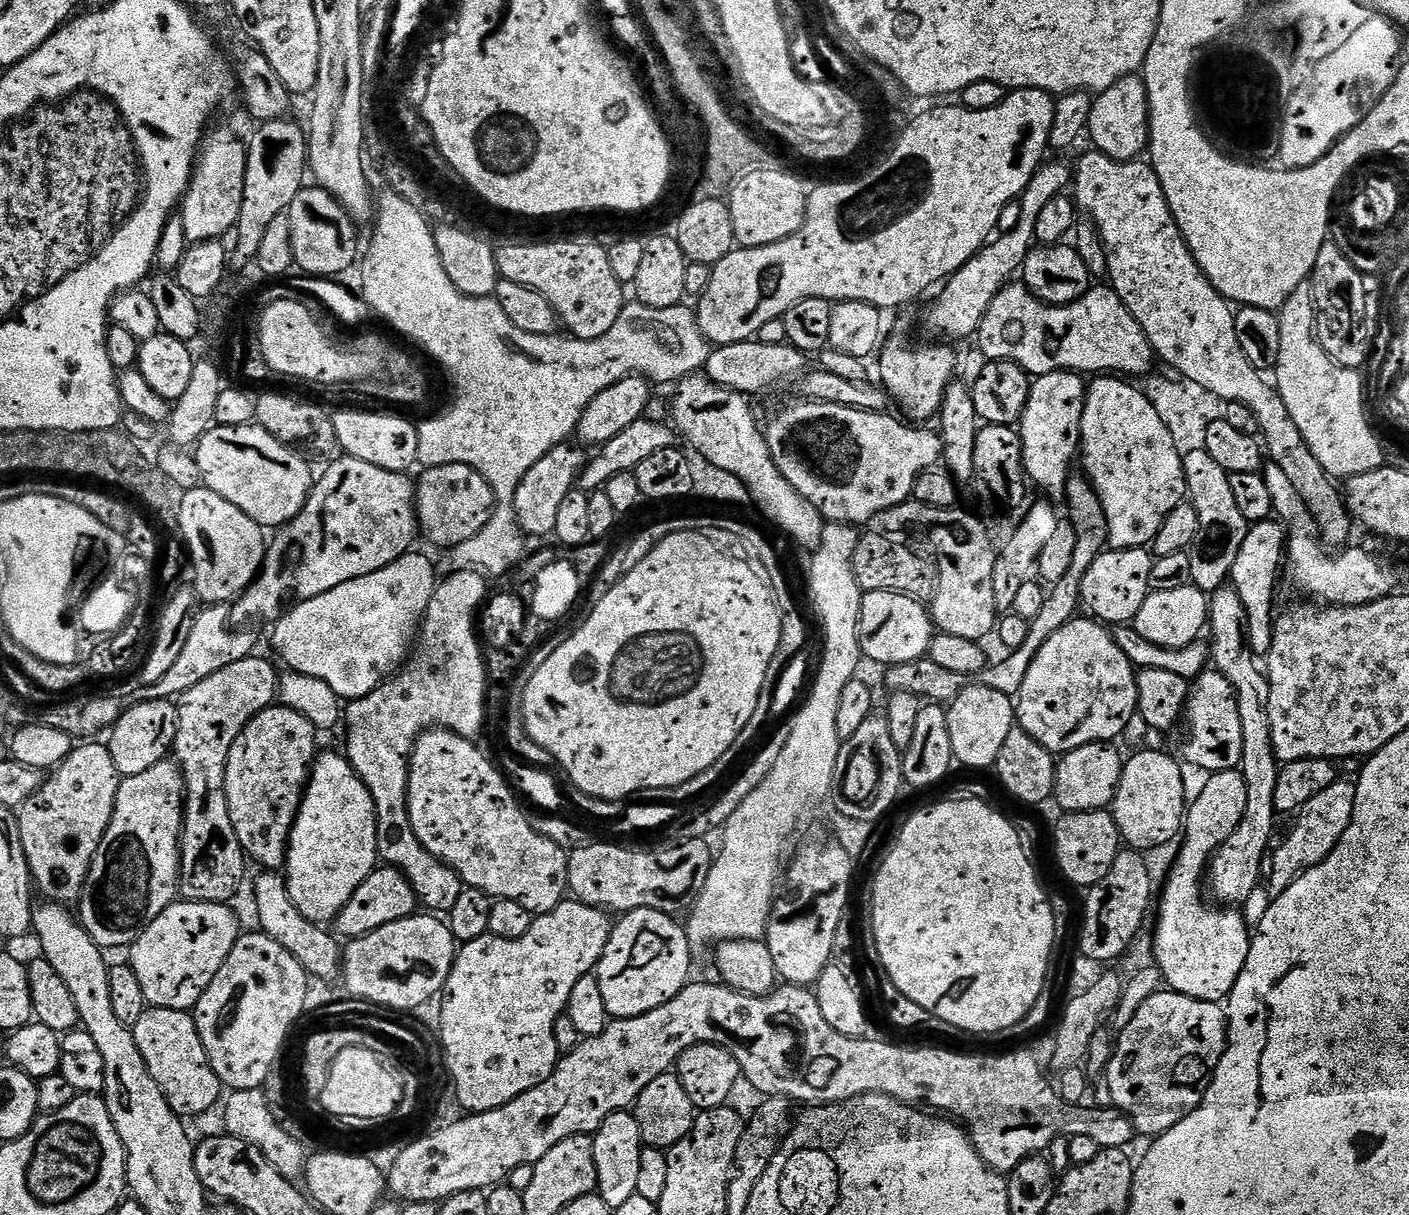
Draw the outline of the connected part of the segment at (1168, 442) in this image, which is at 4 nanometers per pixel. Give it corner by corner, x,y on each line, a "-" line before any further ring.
1104,374
1093,380
1096,381
1088,384
1086,406
1082,410
1079,450
1082,460
1084,456
1082,472
1098,494
1102,510
1106,510
1109,545
1112,548
1148,548
1158,530
1162,530
1166,514
1170,514
1174,506
1185,503
1188,487
1184,477
1184,458
1178,446
1174,446
1166,422
1158,418
1158,410
1154,410
1137,385
1136,388
1132,385
1135,383
1116,374

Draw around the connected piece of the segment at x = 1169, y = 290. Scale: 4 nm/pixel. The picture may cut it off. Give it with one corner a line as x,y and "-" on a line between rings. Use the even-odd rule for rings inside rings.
1095,150
1075,161
1074,189
1075,203
1081,213
1087,214
1095,224
1104,243
1108,259
1107,279
1110,287
1122,298
1126,310
1134,314
1138,326
1152,343
1152,351
1160,356
1187,383
1206,386
1213,394
1223,400
1237,400
1242,406
1250,406
1254,418
1258,418
1263,439
1266,441
1266,452
1271,463
1282,466
1286,478
1298,490
1298,498
1306,502
1306,510
1314,518
1320,531
1320,539
1329,549
1340,550
1349,543
1354,529
1352,515
1348,513
1348,505
1339,487
1335,488
1333,477
1310,454
1310,446
1306,446
1306,438
1302,438
1302,430
1294,426
1294,418
1290,418
1290,410
1286,410
1286,402
1282,402
1279,392
1250,362
1246,362
1246,354
1242,354
1242,346
1238,346
1238,334
1234,330
1236,312
1233,305
1224,299
1222,293
1204,277
1204,271
1198,266
1194,254
1188,248
1180,227
1176,225
1174,214
1168,205
1166,194
1162,190
1162,182
1158,182
1158,174
1151,163
1139,160
1115,160

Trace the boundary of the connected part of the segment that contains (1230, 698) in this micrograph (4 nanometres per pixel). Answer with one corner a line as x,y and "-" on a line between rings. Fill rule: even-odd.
1205,670
1191,681
1186,705
1188,741
1183,759
1201,768
1204,774
1230,772
1240,767
1242,758
1242,718
1238,718
1238,698
1234,686
1221,672

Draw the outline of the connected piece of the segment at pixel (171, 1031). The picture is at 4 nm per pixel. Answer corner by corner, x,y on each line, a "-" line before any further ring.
149,1007
131,1029
134,1042
138,1042
138,1050
142,1050
142,1058
154,1082
158,1082
177,1116
211,1112
221,1103
222,1085
202,1046
195,1015
169,1008

